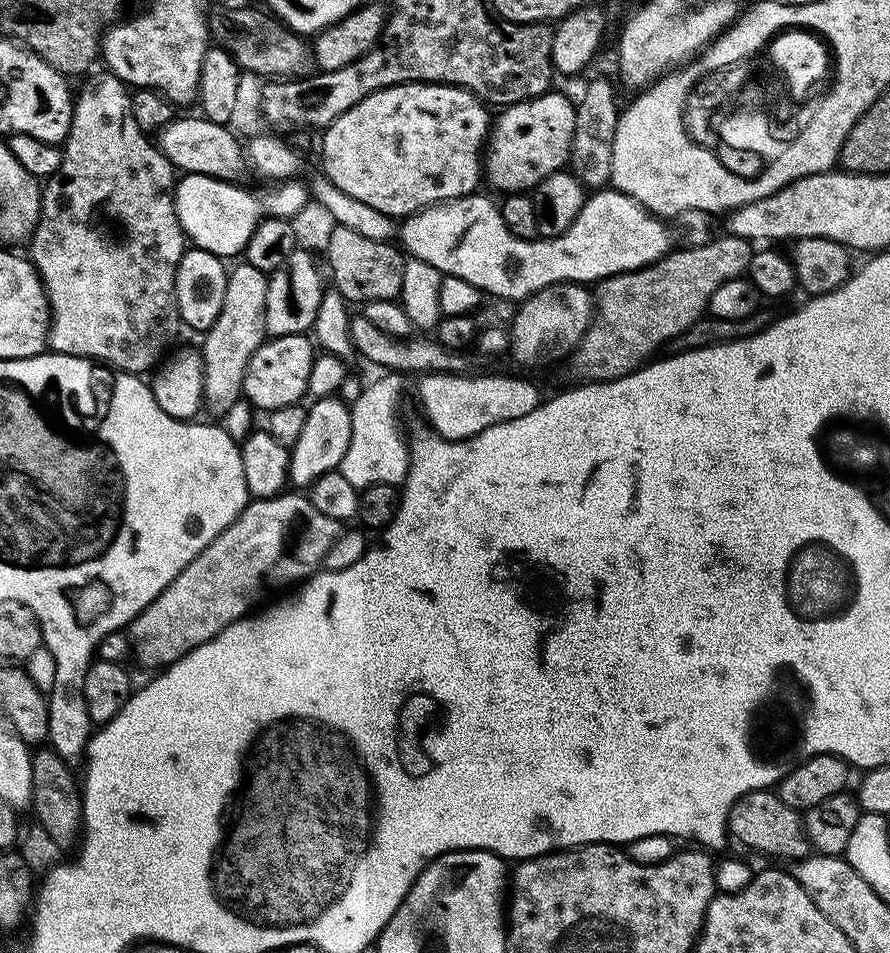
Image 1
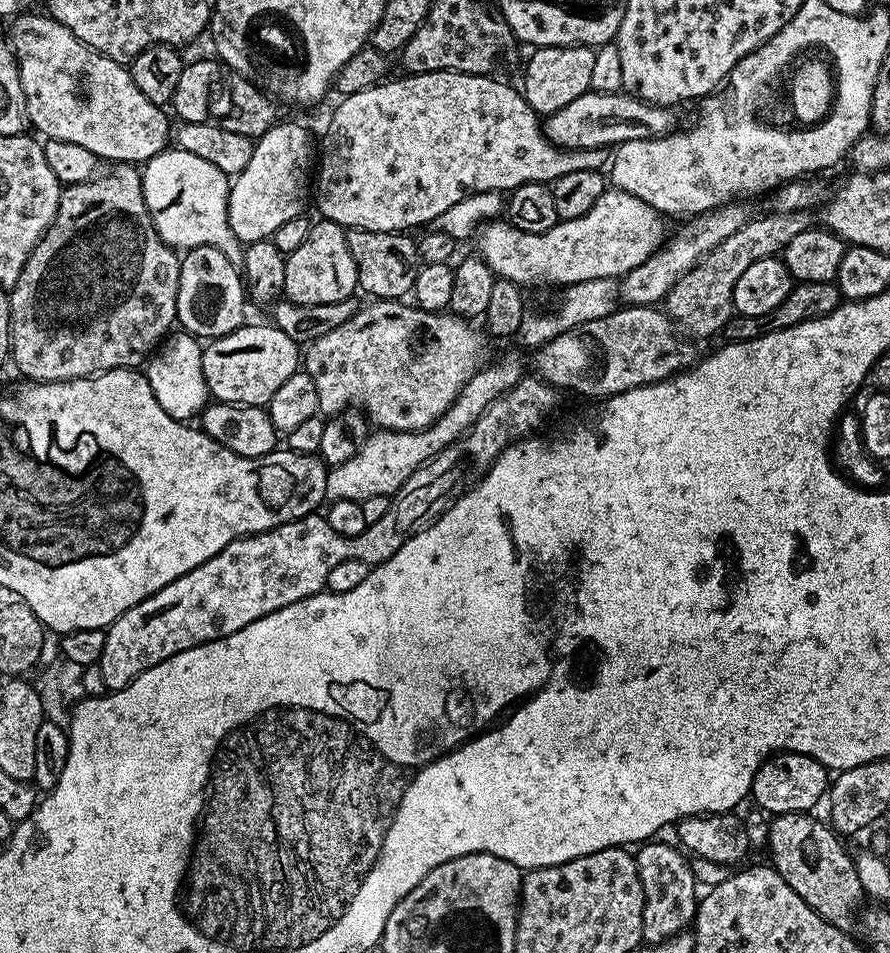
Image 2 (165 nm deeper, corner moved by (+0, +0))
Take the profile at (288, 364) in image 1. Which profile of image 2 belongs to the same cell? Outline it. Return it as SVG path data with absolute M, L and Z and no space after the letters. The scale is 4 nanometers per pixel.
M248 322L230 334L207 341L203 345L201 360L207 391L212 391L217 401L267 406L278 386L282 386L282 382L286 382L286 378L301 367L302 348L294 342L294 338L282 334L282 330L271 323Z

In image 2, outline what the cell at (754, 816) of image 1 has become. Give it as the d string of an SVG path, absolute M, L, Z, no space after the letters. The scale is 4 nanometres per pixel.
M807 812L772 816L768 824L768 852L772 855L771 867L776 873L830 926L851 933L857 927L860 899L865 899L863 886L853 855L844 849L845 841L823 819L815 820Z

